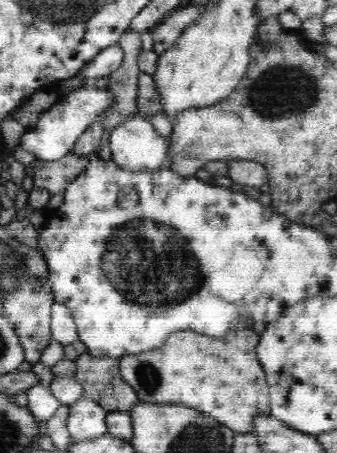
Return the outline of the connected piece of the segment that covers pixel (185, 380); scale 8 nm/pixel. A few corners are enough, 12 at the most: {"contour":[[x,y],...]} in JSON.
{"contour":[[171,334],[120,359],[142,403],[236,433],[270,415],[260,334]]}

